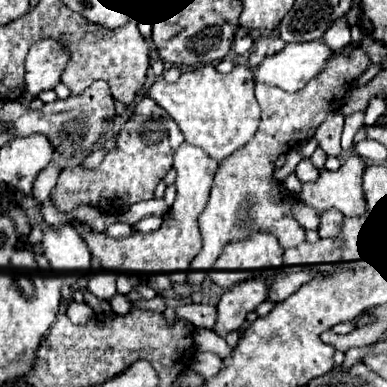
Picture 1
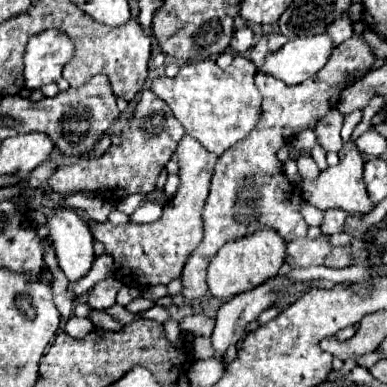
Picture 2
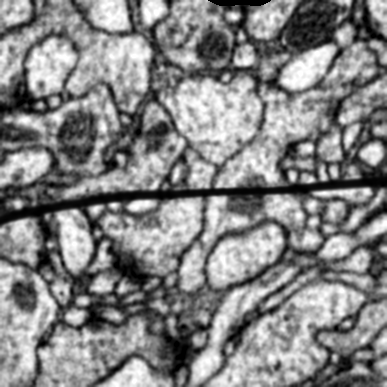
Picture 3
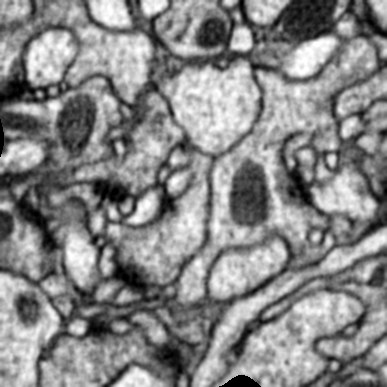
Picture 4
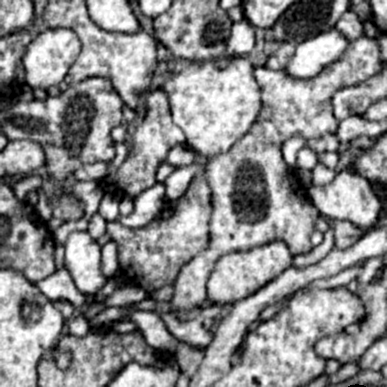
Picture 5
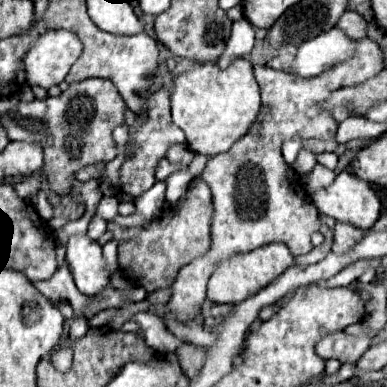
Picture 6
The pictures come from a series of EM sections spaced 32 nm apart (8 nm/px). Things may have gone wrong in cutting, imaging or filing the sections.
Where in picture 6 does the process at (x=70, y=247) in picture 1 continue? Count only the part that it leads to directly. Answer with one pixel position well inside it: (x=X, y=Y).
(x=91, y=271)

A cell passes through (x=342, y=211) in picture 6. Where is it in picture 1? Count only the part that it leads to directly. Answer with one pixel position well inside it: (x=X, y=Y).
(x=341, y=190)

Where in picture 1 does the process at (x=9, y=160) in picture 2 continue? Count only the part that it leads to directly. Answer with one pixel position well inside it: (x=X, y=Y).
(x=19, y=162)

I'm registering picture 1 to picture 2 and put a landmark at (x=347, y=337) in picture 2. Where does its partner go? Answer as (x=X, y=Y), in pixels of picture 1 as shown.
(x=347, y=330)

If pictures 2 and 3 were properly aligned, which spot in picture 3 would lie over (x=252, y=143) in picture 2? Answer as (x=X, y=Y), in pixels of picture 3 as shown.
(x=253, y=151)

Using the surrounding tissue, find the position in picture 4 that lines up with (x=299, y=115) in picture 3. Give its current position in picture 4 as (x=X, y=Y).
(x=297, y=105)

